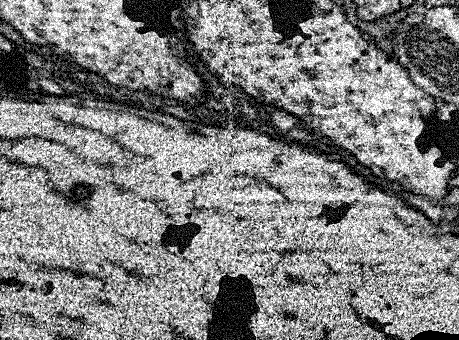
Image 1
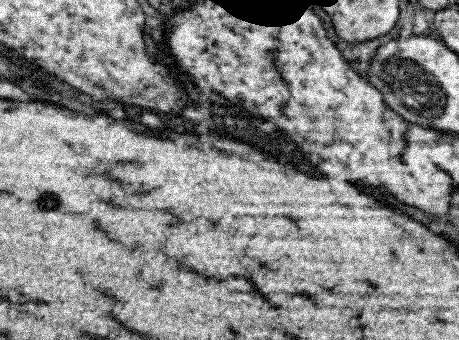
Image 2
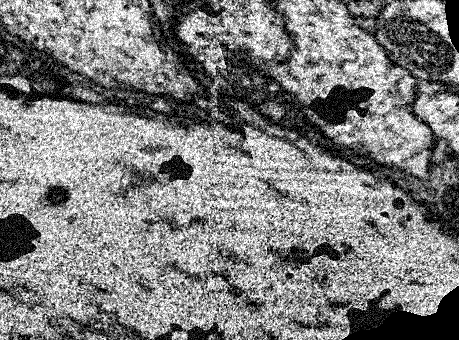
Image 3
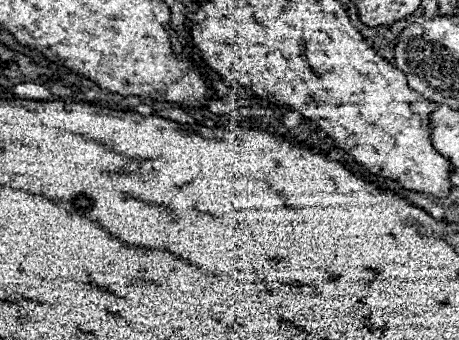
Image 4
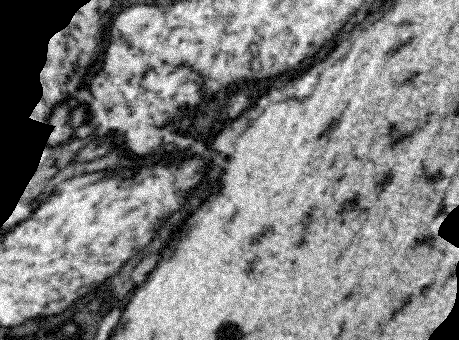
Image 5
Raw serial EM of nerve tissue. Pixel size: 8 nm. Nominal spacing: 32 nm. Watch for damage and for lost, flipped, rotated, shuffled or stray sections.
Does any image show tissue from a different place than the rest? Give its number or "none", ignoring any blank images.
none

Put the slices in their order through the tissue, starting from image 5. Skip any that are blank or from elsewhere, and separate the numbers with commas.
5, 3, 2, 4, 1

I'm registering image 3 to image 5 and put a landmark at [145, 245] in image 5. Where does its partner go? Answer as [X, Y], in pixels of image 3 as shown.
[105, 85]

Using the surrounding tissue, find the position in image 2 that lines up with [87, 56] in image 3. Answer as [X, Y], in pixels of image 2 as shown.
[76, 66]

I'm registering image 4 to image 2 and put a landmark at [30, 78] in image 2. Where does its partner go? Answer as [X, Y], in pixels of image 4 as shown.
[57, 79]

